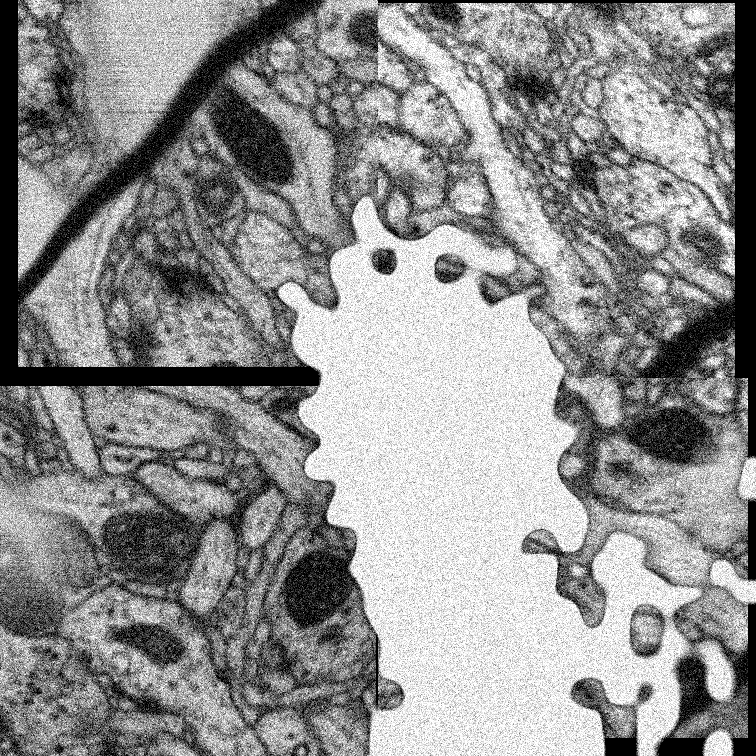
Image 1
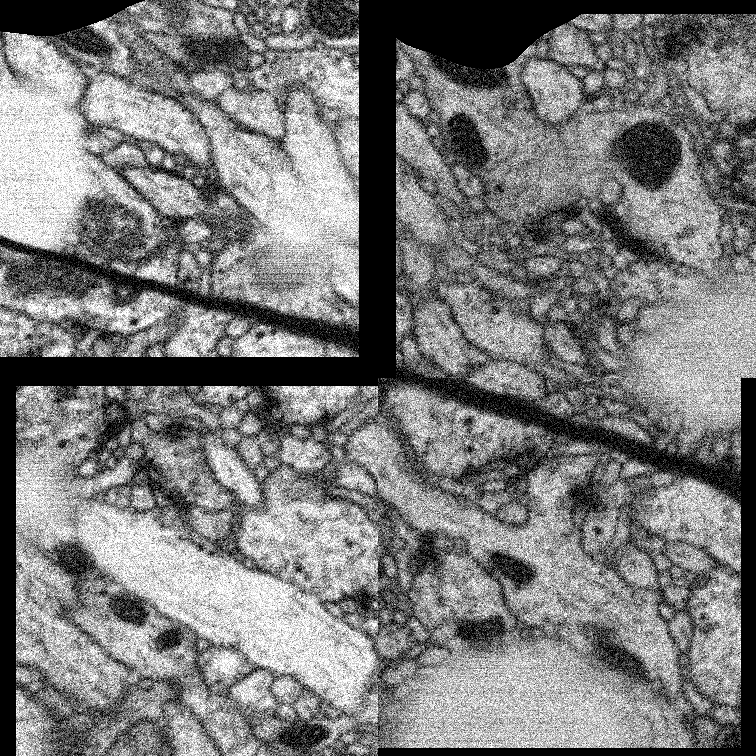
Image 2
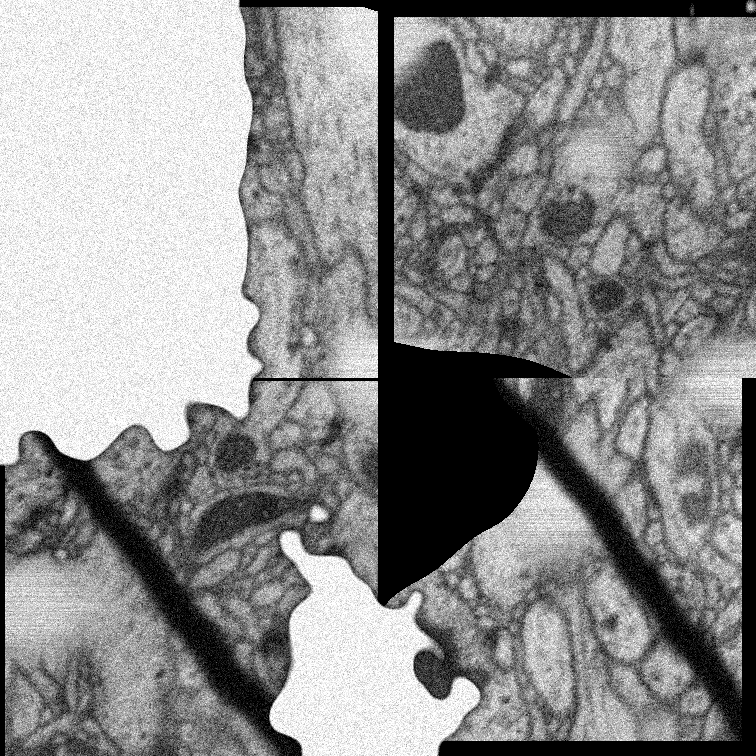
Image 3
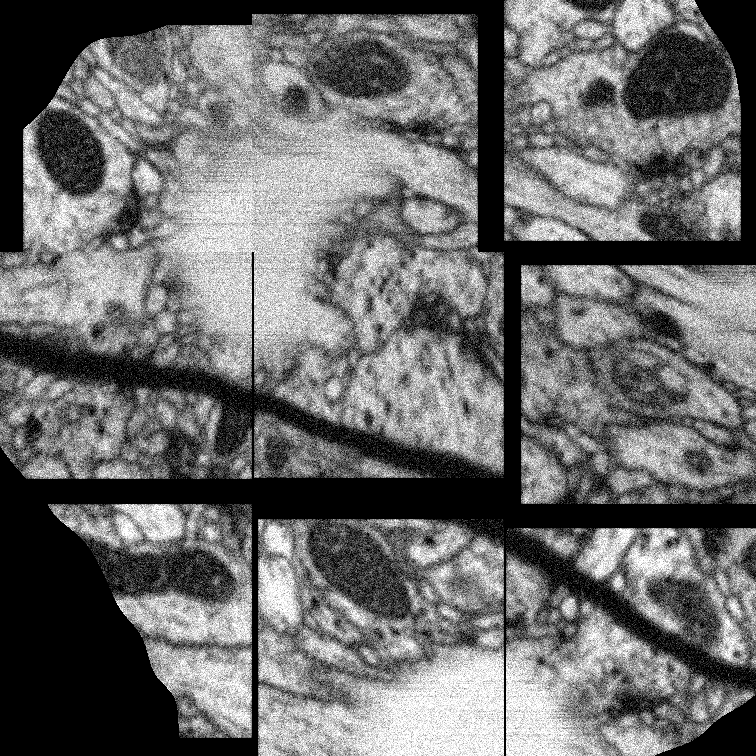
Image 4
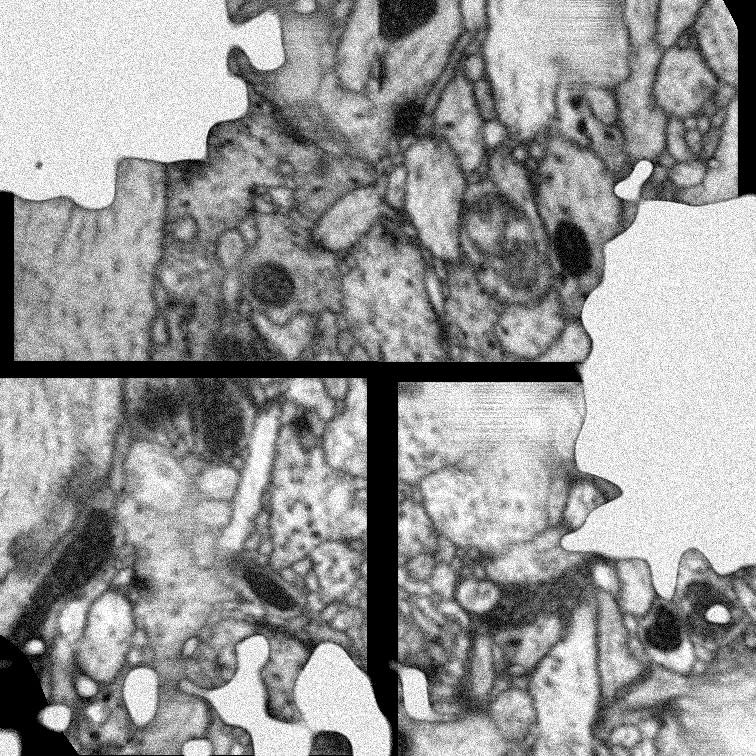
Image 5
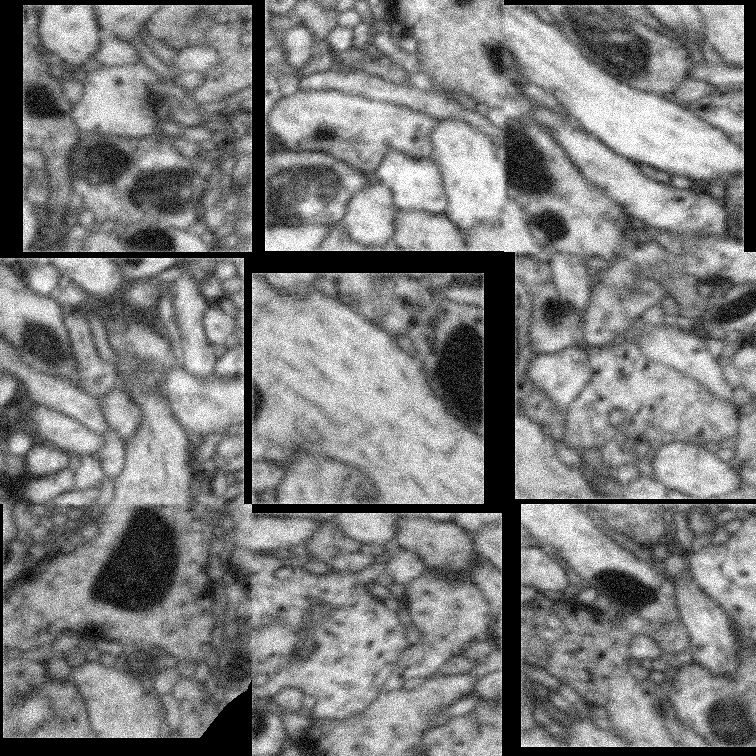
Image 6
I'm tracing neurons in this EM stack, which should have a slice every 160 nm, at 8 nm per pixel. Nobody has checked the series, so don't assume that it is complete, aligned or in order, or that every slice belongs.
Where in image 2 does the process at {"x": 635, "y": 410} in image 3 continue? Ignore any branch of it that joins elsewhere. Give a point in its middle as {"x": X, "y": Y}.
{"x": 108, "y": 101}

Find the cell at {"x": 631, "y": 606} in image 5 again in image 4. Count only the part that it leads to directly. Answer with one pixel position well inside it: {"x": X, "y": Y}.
{"x": 698, "y": 275}

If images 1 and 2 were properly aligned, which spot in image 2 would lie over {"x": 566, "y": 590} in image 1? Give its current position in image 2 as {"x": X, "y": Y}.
{"x": 182, "y": 669}

